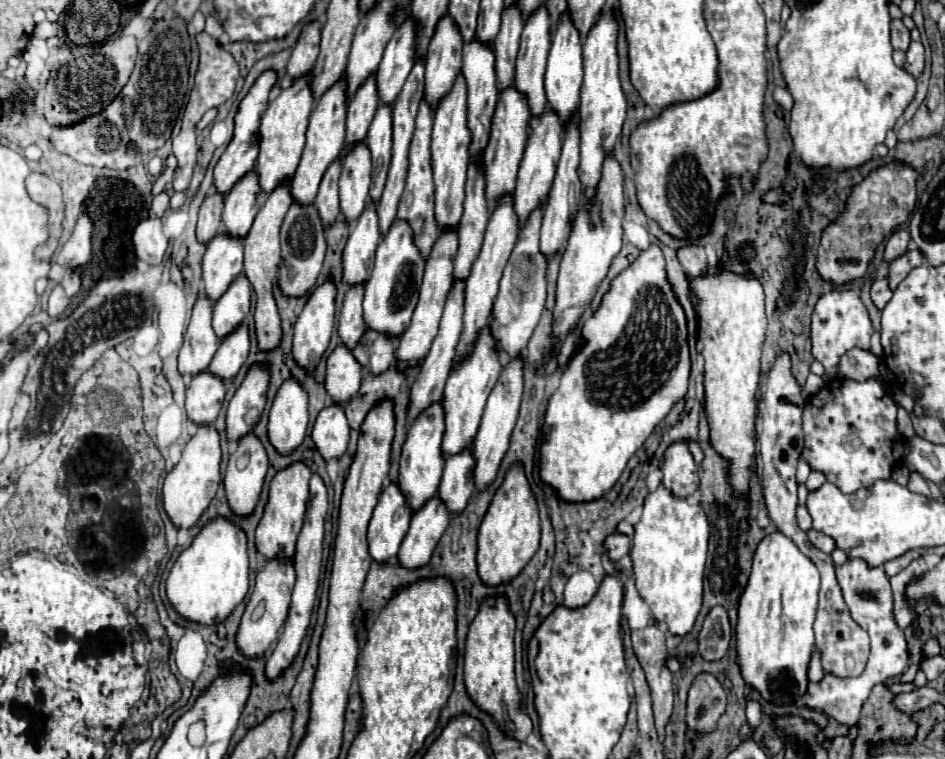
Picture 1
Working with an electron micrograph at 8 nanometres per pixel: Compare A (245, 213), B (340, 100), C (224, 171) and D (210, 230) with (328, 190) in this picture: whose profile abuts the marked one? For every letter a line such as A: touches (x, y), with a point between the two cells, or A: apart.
A: apart
B: touches (322, 178)
C: apart
D: apart

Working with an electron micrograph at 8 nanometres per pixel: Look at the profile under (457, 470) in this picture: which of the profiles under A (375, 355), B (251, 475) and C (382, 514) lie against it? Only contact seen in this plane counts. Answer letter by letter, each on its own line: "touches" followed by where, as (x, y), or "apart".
A: apart
B: apart
C: apart

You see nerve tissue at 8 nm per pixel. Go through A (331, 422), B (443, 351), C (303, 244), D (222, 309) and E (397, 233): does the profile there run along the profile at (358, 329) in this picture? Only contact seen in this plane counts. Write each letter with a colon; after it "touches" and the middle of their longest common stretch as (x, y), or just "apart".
A: apart
B: apart
C: apart
D: apart
E: touches (361, 308)

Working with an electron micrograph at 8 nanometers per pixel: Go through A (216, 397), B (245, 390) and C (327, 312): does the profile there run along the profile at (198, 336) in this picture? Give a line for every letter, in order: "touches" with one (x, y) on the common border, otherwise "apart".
A: touches (200, 373)
B: apart
C: apart

